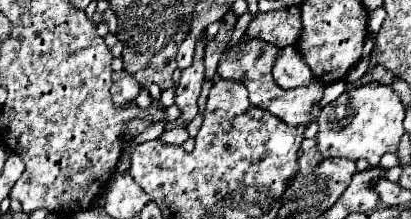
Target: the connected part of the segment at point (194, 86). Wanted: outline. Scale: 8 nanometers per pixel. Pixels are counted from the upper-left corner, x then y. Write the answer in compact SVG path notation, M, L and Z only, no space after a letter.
M198 38L196 50L194 50L194 64L182 72L178 88L176 88L176 106L182 110L180 118L184 118L186 124L198 114L196 100L200 96L202 82L204 82L204 48L206 48L206 44L208 44L206 38Z

